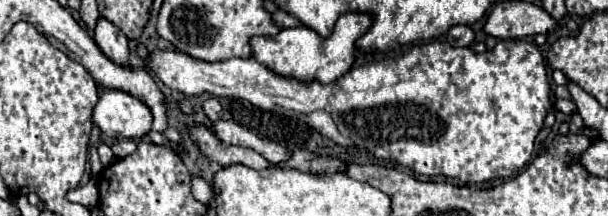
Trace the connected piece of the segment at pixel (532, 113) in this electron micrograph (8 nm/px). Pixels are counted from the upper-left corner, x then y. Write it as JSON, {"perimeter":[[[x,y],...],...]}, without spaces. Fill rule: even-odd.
{"perimeter":[[[500,40],[492,50],[482,54],[476,54],[472,48],[452,48],[446,42],[420,44],[400,58],[388,58],[350,70],[332,84],[302,84],[294,78],[284,78],[270,72],[254,58],[204,62],[168,48],[156,48],[144,58],[144,64],[154,70],[154,74],[168,88],[178,90],[184,96],[208,92],[212,96],[248,100],[258,108],[306,122],[340,146],[356,146],[374,154],[376,158],[396,160],[418,174],[450,176],[464,184],[510,178],[522,170],[530,162],[534,138],[540,132],[546,114],[552,110],[544,58],[534,44],[524,40]]]}

